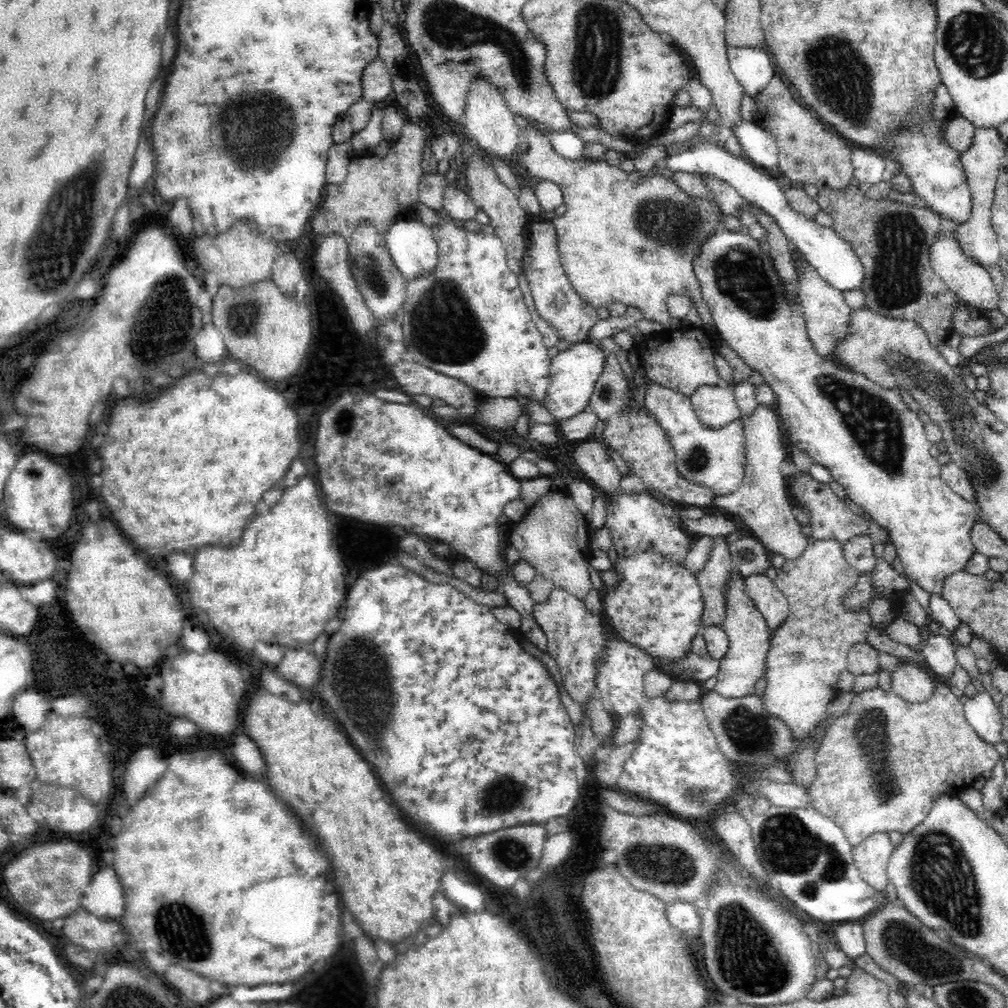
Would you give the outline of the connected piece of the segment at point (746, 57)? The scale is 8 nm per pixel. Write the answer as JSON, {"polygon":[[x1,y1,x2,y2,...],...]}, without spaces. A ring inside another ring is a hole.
{"polygon":[[730,48,728,58,732,74,744,86,746,96,756,98,776,74,766,48]]}

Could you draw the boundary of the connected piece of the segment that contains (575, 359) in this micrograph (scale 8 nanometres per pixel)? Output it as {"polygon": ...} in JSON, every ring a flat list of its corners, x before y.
{"polygon":[[580,342,574,344,572,348,560,352,558,356,552,358,552,368,550,368,550,388,548,388,548,396,544,400,542,406,548,408,548,412,558,418,558,422,568,420,570,416,590,410,590,400,592,394,596,390,596,382,600,378,600,374,604,372,604,364,606,364,606,354,588,342]]}

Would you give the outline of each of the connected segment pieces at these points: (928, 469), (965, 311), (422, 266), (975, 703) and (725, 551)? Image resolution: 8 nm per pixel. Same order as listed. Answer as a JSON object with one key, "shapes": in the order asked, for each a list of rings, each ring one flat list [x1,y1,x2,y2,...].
{"shapes":[[[724,228,718,230,704,242,704,246,700,246,700,254,694,258,694,268,696,278,700,280,704,304,708,304,712,312,720,338,726,340,742,360,746,360,750,370,760,372,772,392,778,394,778,416,790,432,792,446,804,450,812,462,828,468,832,480,846,488,846,500,860,506,872,522,886,528,888,540,896,546,898,560,912,580,930,594,942,594,944,578,964,572,968,560,976,554,970,534,980,512,978,506,952,494,952,488,942,478,942,464,938,458,930,456,934,444,926,438,926,424,920,422,916,406,904,396,904,392,896,388,880,388,872,380,866,380,864,374,856,374,836,364,836,360,820,358,816,354,812,340,808,338,808,324,800,298,788,296,768,248,760,246,760,242,750,234]],[[960,300,960,308,954,314,952,330,956,334,962,334,962,338,964,336,988,336,988,334,992,334,986,312,982,312,980,308,976,308,964,300]],[[400,216,386,234,386,246,406,280,428,274,438,262,438,242,424,222]],[[982,688,984,692,976,692,970,698,964,698,964,710,966,710,966,718,972,726,972,730,976,730,978,736,982,736,988,744,996,744,1002,740,1000,732,1002,732,1002,714,1000,708,992,702,992,696,986,692,986,688]],[[714,534,712,538,716,538,712,558,708,556,704,568,696,576,700,590,704,594,702,628,722,628,724,626,724,620,726,620,726,602,724,602,726,580,732,572,736,572,726,536]]]}

